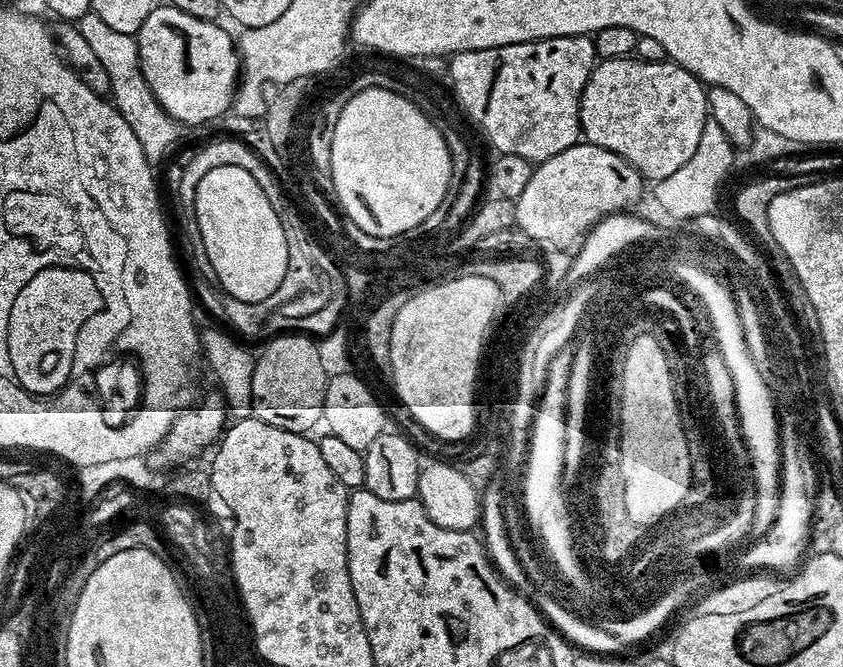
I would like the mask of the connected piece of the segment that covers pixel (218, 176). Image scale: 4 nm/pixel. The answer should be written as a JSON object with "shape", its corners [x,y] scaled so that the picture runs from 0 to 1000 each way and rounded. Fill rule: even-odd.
{"shape":[[[286,249],[261,252],[261,258],[251,258],[251,264],[237,276],[237,342],[242,342],[242,360],[247,360],[247,378],[251,378],[251,396],[256,396],[256,408],[261,408],[260,418],[266,420],[280,444],[308,450],[308,444],[318,444],[318,438],[327,432],[327,420],[332,420],[332,408],[337,408],[339,351],[335,333],[330,333],[330,321],[325,321],[325,309],[320,309],[311,282],[304,282],[304,276],[294,270],[294,259]]]}

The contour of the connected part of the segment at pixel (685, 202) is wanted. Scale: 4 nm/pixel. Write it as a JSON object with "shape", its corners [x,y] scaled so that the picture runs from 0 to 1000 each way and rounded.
{"shape":[[[840,178],[837,189],[833,189],[833,207],[828,213],[828,225],[819,231],[819,243],[809,249],[809,255],[800,255],[795,267],[777,271],[776,292],[785,303],[786,313],[797,321],[805,333],[819,331],[827,324],[848,319],[849,286],[854,274],[864,264],[868,252],[868,229],[871,220],[862,202],[856,198],[856,190]]]}

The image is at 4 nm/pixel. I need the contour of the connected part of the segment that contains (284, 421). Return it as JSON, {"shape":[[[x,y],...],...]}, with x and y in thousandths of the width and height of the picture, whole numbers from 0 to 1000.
{"shape":[[[332,501],[319,510],[302,535],[299,622],[330,639],[330,645],[369,649],[369,642],[384,628],[384,586],[390,571],[383,558],[377,514],[359,501]]]}

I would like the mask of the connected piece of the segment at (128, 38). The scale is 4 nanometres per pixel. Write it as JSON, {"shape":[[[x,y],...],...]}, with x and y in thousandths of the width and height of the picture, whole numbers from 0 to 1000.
{"shape":[[[108,15],[95,25],[93,40],[97,57],[102,57],[102,64],[121,91],[121,100],[126,103],[126,111],[130,117],[132,154],[138,157],[140,171],[149,177],[154,195],[159,195],[164,214],[168,217],[168,231],[173,231],[177,246],[189,249],[209,222],[211,187],[206,175],[197,171],[197,165],[192,165],[168,111],[160,54],[140,51],[140,45],[126,39],[126,33],[121,33],[121,27],[116,27],[116,21]]]}

